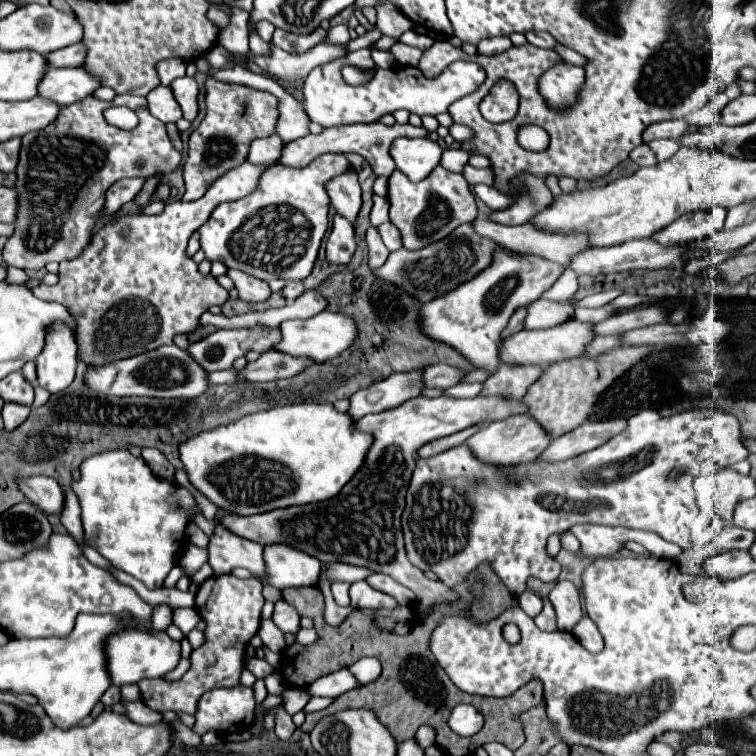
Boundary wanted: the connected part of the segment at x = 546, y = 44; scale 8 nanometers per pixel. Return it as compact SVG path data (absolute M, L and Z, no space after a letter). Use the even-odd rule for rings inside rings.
M530 31L530 33L526 33L526 39L528 39L528 43L532 43L536 47L542 47L542 49L556 49L556 45L558 45L558 41L550 33Z

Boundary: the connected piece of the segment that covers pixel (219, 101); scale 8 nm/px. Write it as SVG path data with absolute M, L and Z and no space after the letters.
M212 77L206 79L206 115L198 129L190 135L190 149L188 159L184 163L184 181L186 181L186 201L198 199L206 193L206 189L216 181L216 177L222 177L228 173L228 169L234 169L236 165L242 165L248 157L248 147L258 137L270 137L274 133L274 125L278 119L276 109L276 97L266 91L256 91L246 85L234 85L234 83L222 83Z

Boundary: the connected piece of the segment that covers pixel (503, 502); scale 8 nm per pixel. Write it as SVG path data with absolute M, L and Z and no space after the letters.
M644 409L636 415L632 415L628 419L628 425L622 433L618 433L616 437L612 437L610 441L606 441L604 445L586 451L578 457L572 457L568 461L560 461L560 463L542 463L542 461L532 461L526 465L516 465L516 467L494 467L494 465L486 465L482 461L478 461L472 455L460 455L458 449L450 449L444 455L436 455L436 457L428 457L428 459L418 459L416 461L416 469L408 487L408 495L406 495L406 509L402 513L402 531L404 531L404 543L406 543L406 553L412 565L416 565L422 571L434 571L438 575L438 579L444 585L454 587L456 583L460 583L470 571L474 571L482 561L490 561L490 565L494 567L494 571L498 573L498 577L506 583L506 587L510 589L512 595L520 595L526 591L526 579L528 577L538 577L542 581L556 581L560 575L560 567L556 567L556 557L548 555L546 551L546 541L552 533L562 533L564 529L570 529L576 523L598 523L598 525L620 525L620 527L630 527L630 529L648 529L654 531L656 535L664 537L666 541L672 541L676 545L680 545L682 549L690 549L690 521L692 521L692 477L700 475L700 473L708 473L708 471L718 471L724 469L736 461L742 461L748 457L748 449L742 445L740 441L740 423L734 415L724 413L720 409L694 409L694 411L684 411L672 417L660 417L656 411L652 409Z

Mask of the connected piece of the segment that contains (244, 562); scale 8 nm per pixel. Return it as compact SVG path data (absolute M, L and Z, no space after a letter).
M216 525L216 533L208 543L208 553L214 575L224 575L236 567L244 567L258 581L266 583L268 575L264 563L264 547L260 543L232 535L222 525Z

